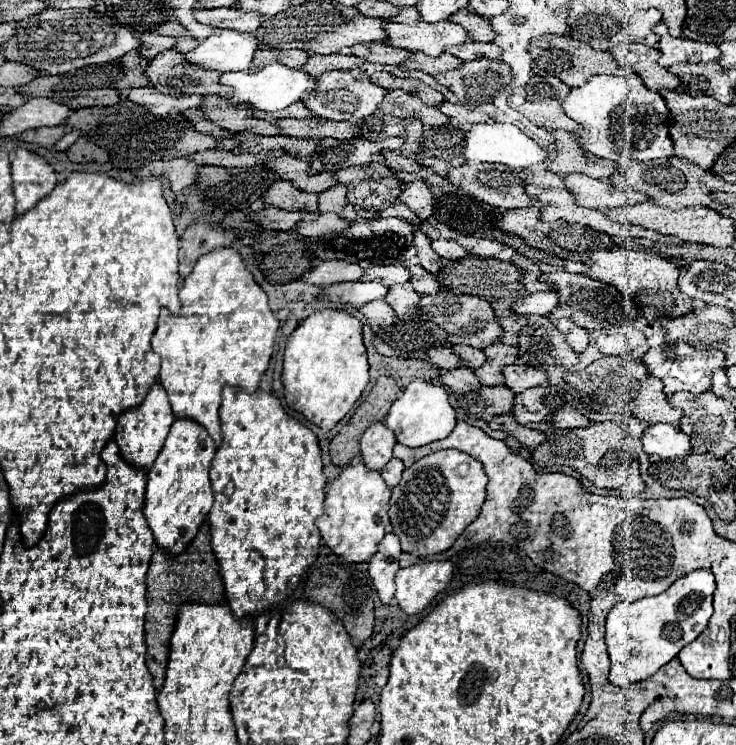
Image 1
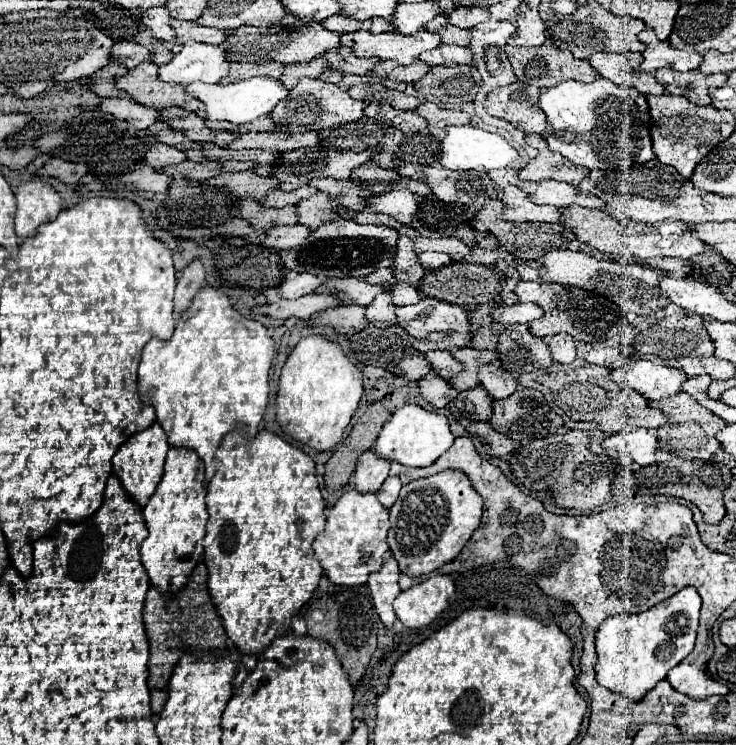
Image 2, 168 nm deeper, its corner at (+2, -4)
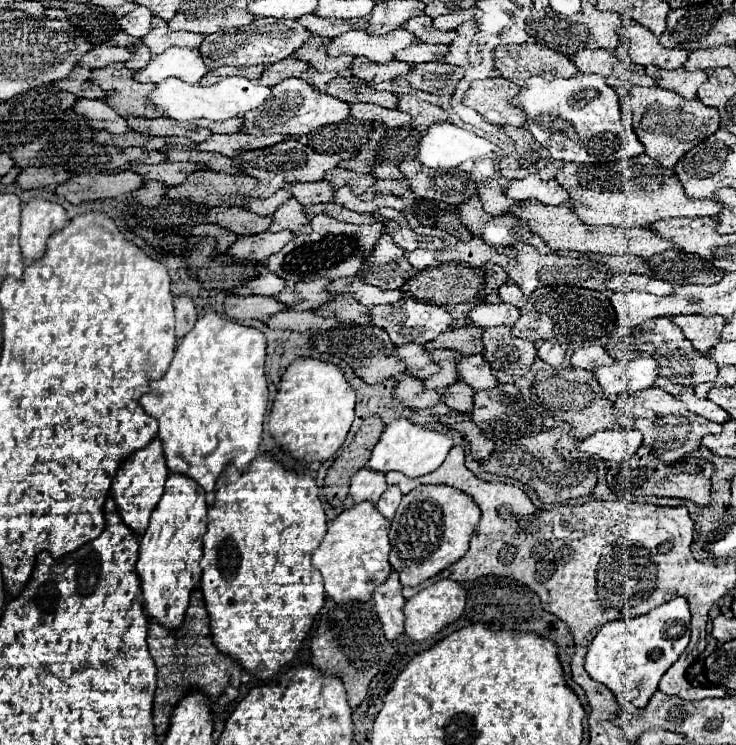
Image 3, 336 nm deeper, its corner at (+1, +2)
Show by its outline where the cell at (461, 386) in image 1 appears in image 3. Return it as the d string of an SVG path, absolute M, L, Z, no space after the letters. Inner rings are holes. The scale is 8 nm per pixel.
M407 374L397 376L395 388L393 388L393 398L397 398L403 406L413 408L413 410L429 408L441 400L435 390L425 390L421 380L415 380L413 376L407 376Z

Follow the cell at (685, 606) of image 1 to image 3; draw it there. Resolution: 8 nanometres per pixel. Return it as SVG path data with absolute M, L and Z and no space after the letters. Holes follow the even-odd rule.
M673 598L633 620L607 622L587 648L585 670L593 680L605 684L619 704L645 708L661 676L687 648L691 636L689 622L691 614L685 598Z

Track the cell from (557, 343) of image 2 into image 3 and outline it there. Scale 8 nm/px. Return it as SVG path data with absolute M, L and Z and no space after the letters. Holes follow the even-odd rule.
M553 338L545 340L539 348L539 360L543 360L545 364L551 364L551 366L561 366L565 360L565 350L557 340L553 340Z

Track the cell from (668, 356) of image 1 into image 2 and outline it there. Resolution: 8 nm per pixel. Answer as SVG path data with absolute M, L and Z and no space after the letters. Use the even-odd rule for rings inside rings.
M638 360L630 368L618 368L612 378L620 386L628 386L644 394L648 400L662 400L682 392L682 382L690 378L684 370L654 364L650 360Z

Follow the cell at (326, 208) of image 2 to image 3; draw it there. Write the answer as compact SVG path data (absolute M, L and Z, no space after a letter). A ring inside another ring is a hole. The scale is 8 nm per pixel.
M295 198L283 202L277 208L277 212L273 212L269 232L279 232L279 230L289 230L293 234L309 232L309 218L305 216L303 206Z

